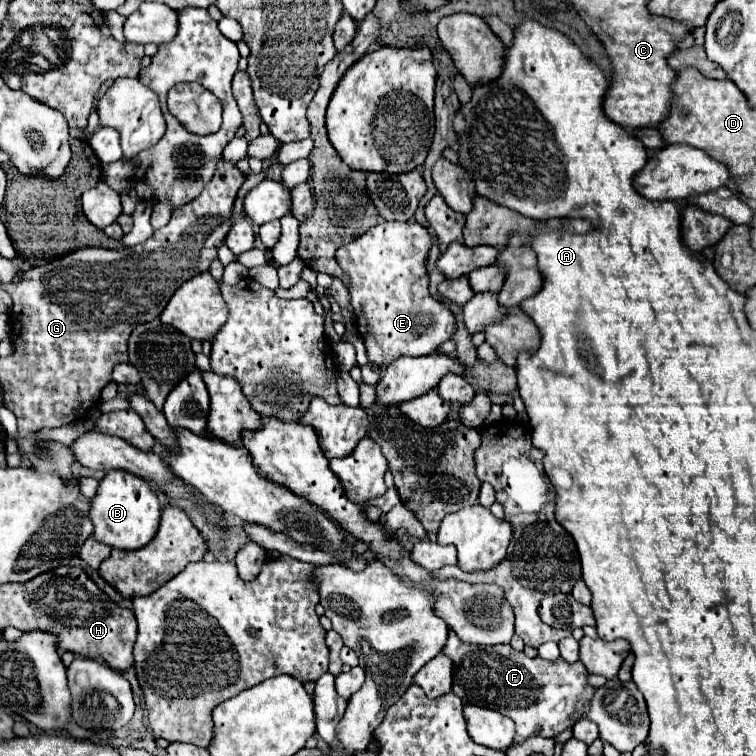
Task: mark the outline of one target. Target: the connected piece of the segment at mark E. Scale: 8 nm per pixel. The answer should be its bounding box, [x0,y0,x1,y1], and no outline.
[335,220,455,366]

